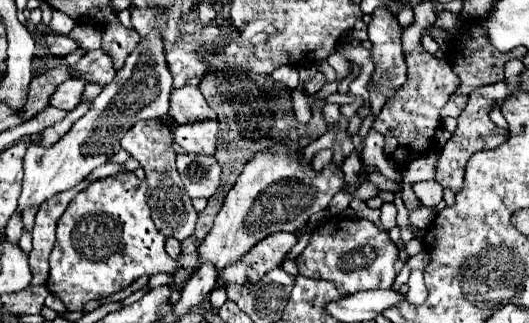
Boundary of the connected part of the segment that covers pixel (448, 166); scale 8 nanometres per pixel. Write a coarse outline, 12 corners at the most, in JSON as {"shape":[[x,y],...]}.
{"shape":[[506,83],[472,91],[436,163],[456,193],[470,155],[508,141],[488,113],[512,93]]}

